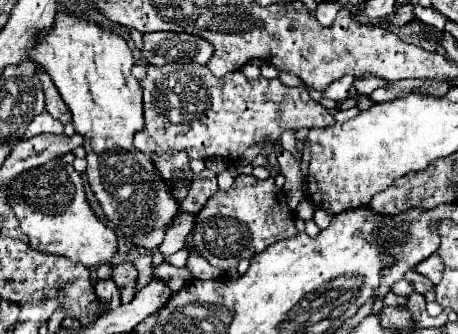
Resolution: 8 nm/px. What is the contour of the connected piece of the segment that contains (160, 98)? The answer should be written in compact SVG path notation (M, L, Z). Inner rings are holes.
M167 63L163 67L147 65L147 75L139 81L143 87L143 113L145 113L145 129L135 135L135 147L149 155L177 155L187 153L189 159L209 159L209 157L225 157L237 159L255 145L257 141L269 137L277 141L283 131L287 129L313 129L313 127L329 127L337 109L325 109L317 101L307 95L303 85L289 87L283 85L279 79L247 79L241 71L227 73L225 77L217 79L207 71L205 65L195 63Z

